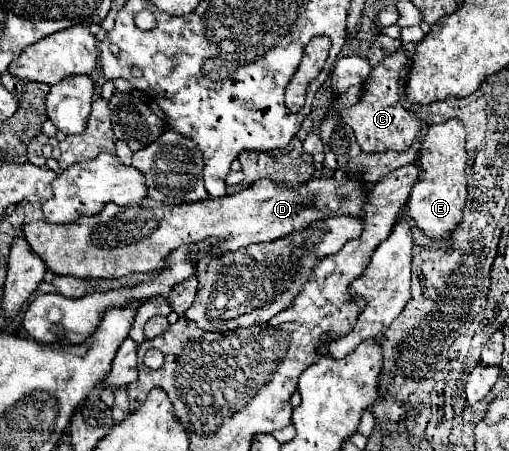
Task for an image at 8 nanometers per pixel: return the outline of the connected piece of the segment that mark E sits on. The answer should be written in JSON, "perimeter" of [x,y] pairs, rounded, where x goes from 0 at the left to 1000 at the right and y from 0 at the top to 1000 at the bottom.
{"perimeter":[[[880,264],[864,277],[845,277],[829,308],[825,330],[825,401],[806,428],[806,477],[817,486],[821,503],[845,525],[876,525],[908,490],[908,459],[916,450],[916,290],[904,264]]]}

